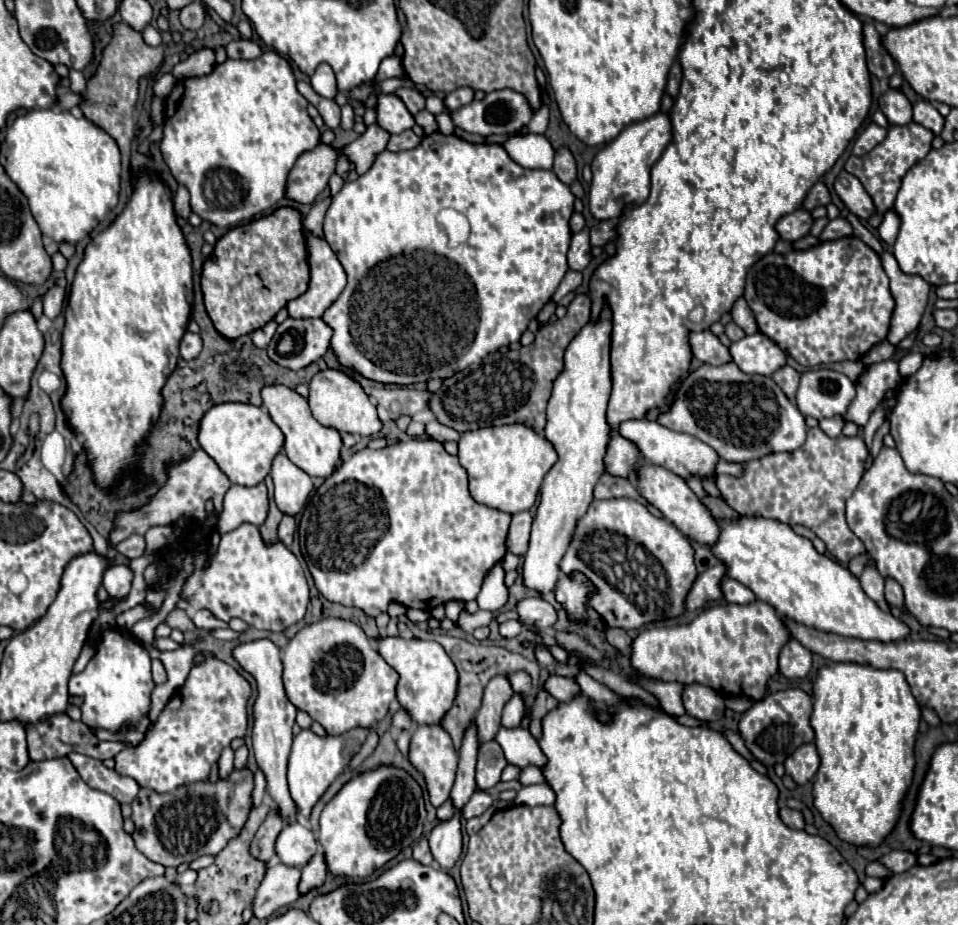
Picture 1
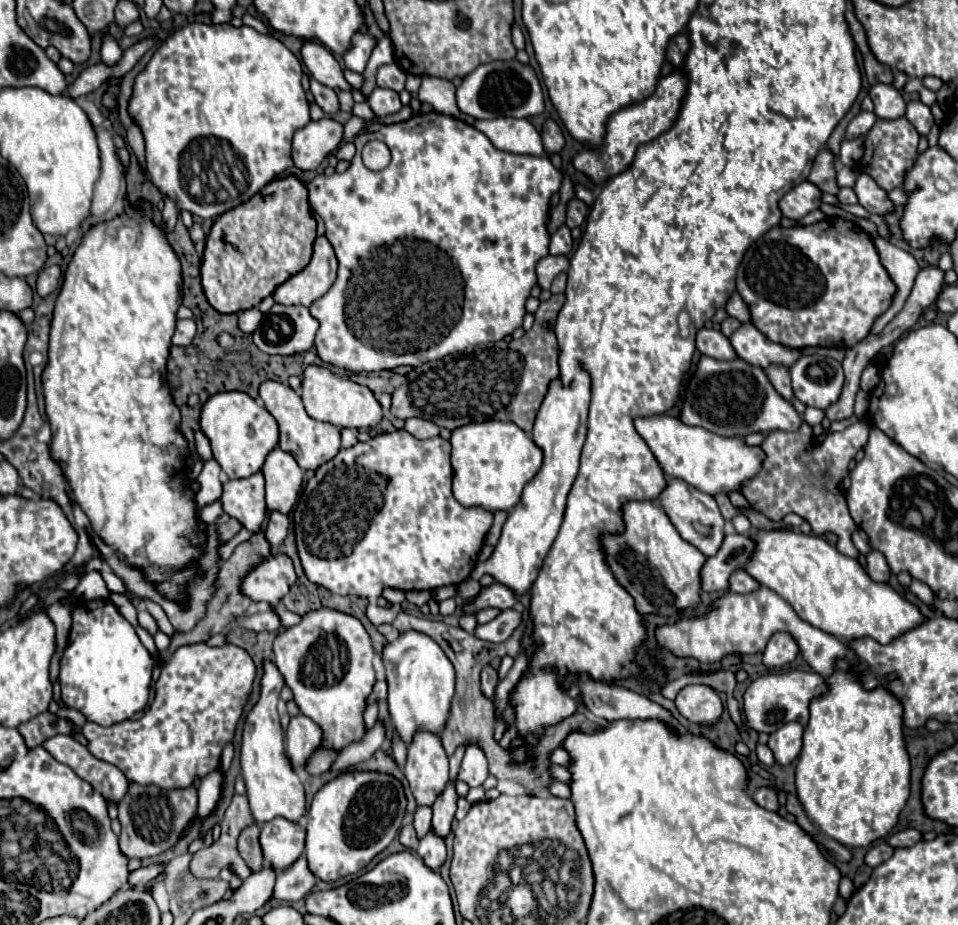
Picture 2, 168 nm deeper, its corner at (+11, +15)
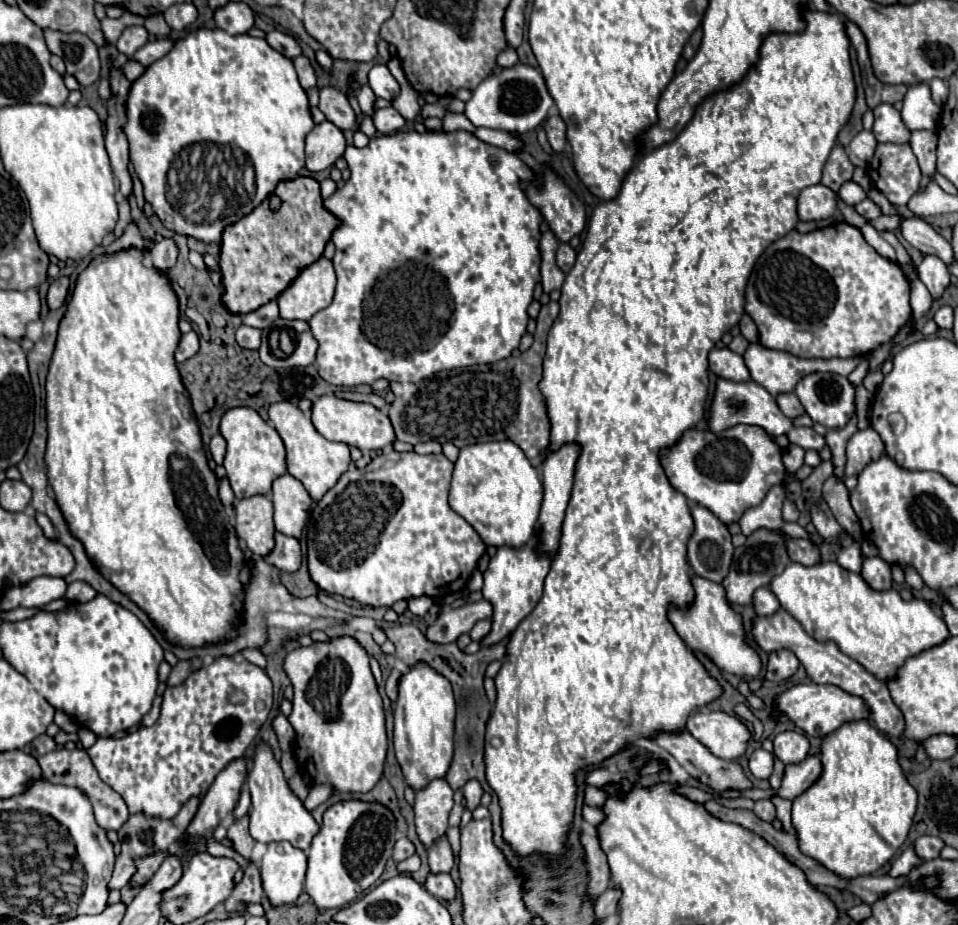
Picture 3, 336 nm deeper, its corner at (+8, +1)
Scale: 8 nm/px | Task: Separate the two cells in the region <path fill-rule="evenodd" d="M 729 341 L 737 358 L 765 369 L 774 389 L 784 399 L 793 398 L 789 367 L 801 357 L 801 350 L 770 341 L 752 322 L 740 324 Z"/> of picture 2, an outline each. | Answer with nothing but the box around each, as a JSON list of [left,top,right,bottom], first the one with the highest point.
[[729,322,801,370],[765,363,793,400]]

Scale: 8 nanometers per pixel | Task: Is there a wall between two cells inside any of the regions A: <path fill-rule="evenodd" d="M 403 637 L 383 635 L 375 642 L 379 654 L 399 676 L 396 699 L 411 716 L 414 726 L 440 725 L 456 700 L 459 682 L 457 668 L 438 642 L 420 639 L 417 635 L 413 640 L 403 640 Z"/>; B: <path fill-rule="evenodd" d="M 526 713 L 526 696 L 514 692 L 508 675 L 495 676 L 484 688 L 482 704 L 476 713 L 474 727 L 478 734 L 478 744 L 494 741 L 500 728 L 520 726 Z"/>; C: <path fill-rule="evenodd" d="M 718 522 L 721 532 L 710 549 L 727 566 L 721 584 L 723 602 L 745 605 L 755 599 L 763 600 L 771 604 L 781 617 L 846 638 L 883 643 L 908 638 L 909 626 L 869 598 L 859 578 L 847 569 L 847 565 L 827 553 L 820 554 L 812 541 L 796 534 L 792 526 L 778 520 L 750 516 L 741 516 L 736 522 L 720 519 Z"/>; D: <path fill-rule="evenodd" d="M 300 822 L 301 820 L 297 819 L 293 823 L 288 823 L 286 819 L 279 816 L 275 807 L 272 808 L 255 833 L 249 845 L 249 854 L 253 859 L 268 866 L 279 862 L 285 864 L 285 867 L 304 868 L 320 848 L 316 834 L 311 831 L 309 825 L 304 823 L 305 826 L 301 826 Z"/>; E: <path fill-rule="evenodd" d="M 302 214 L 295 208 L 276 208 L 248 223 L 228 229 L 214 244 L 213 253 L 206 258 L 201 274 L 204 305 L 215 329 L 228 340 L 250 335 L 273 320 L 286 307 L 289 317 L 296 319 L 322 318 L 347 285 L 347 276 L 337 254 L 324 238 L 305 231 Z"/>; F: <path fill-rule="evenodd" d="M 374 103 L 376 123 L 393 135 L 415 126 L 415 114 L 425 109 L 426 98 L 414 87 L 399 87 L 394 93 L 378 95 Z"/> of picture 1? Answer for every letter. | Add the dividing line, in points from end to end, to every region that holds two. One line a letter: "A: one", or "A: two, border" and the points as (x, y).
A: one
B: two, border (514, 692), (503, 706), (501, 713), (502, 726)
C: two, border (726, 577), (732, 577), (743, 583), (756, 598)
D: two, border (287, 822), (280, 829), (274, 843), (277, 861)
E: two, border (306, 231), (305, 244), (309, 267), (308, 287), (286, 306)
F: two, border (393, 95), (396, 95), (401, 100), (413, 117)

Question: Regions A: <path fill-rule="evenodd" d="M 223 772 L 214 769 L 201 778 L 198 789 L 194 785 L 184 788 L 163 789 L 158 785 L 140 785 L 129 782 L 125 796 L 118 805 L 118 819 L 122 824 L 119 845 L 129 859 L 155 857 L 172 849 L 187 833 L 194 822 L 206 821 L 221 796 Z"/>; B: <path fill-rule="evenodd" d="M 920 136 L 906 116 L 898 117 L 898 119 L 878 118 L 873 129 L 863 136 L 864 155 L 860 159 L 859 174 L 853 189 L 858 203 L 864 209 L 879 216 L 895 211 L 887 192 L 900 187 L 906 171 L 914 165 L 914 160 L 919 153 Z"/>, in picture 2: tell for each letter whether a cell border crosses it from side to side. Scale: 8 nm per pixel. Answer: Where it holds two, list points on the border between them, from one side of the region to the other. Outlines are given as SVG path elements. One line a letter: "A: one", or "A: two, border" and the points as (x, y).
A: two, border (197, 789), (198, 804), (196, 819)
B: two, border (859, 172), (865, 172), (887, 191)

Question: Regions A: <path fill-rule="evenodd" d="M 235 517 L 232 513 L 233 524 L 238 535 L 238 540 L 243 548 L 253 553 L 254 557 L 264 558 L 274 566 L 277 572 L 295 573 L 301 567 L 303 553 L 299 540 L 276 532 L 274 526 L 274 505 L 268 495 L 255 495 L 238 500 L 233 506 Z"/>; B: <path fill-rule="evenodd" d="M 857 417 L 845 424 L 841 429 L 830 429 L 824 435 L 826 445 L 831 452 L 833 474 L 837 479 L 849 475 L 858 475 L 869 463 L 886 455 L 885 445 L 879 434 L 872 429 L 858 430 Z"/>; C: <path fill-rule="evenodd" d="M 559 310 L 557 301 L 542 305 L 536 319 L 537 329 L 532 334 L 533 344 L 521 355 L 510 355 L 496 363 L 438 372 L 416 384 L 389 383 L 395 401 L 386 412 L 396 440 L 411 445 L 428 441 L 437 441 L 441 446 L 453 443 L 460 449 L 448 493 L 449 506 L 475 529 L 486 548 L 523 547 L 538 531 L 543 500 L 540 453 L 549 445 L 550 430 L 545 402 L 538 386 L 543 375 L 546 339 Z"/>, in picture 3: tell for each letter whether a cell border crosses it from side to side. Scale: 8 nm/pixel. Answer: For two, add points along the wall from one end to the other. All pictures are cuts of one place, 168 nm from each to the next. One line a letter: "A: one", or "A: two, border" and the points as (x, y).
A: two, border (276, 532), (274, 535), (274, 546), (265, 559)
B: two, border (858, 430), (846, 443), (843, 471), (846, 475)
C: two, border (460, 449), (476, 442), (507, 439), (538, 467)

